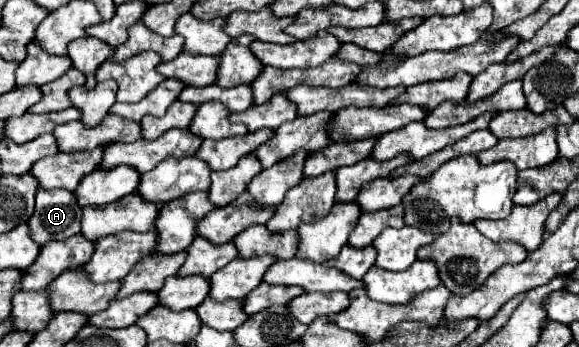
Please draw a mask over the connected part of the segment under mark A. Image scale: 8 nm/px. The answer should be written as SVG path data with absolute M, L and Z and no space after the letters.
M63 188L37 190L35 212L27 222L31 226L31 238L43 246L49 240L67 240L81 232L81 208L75 202L75 194Z

